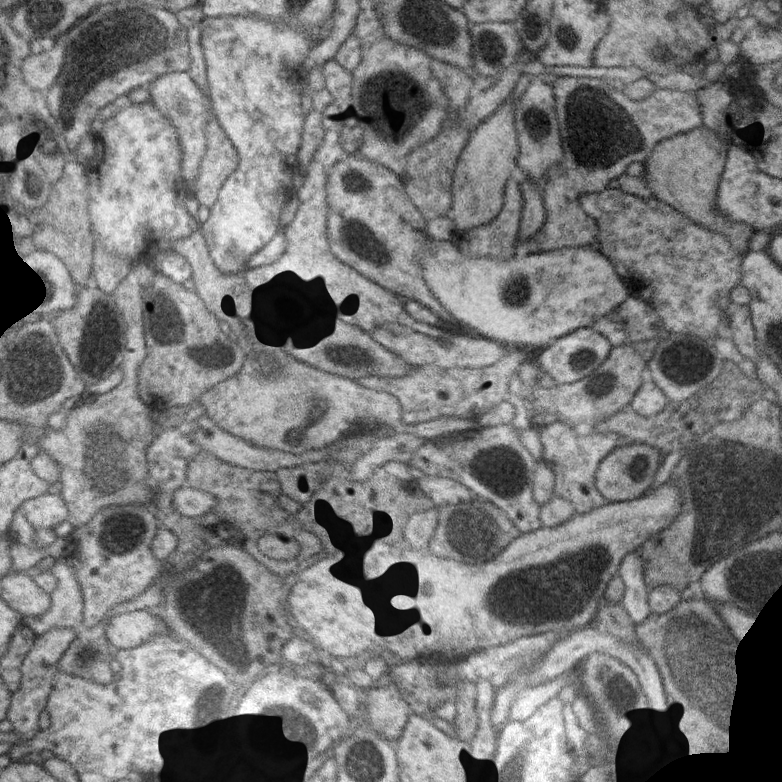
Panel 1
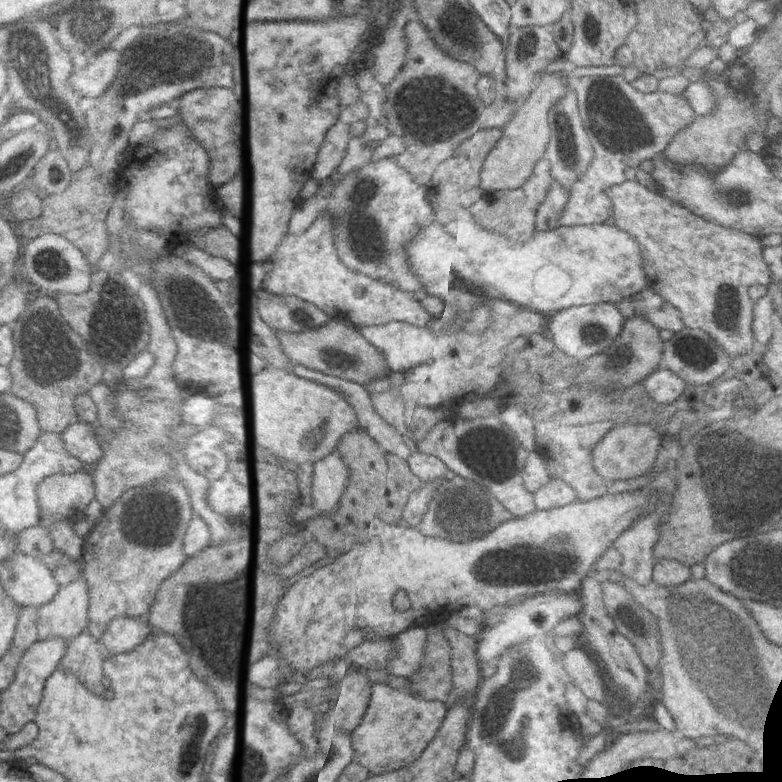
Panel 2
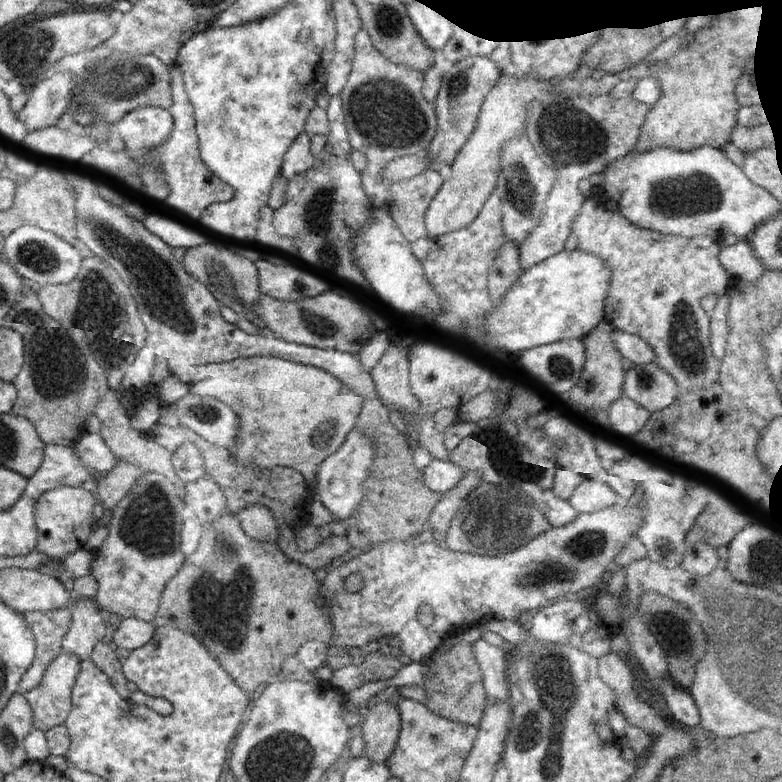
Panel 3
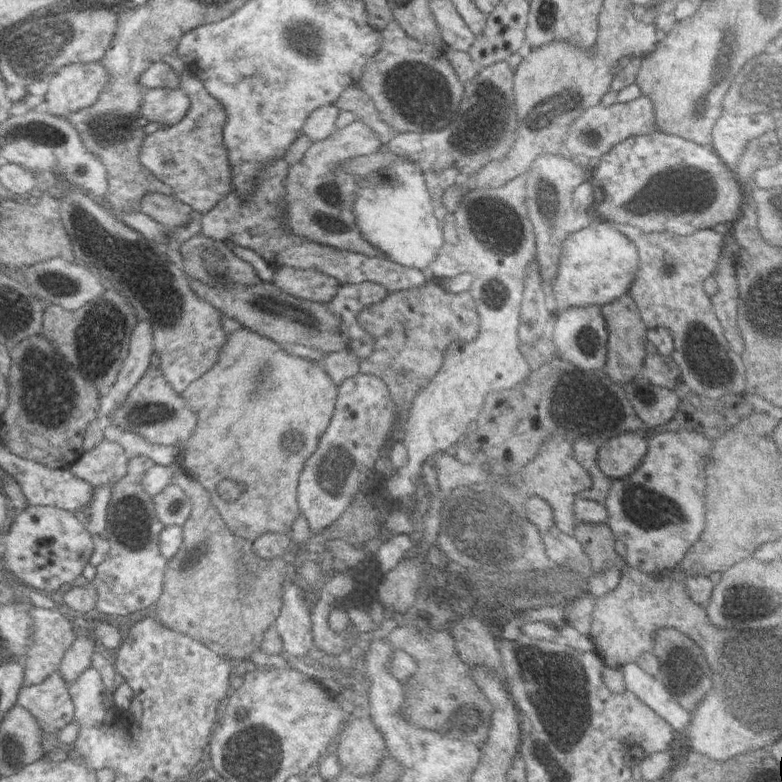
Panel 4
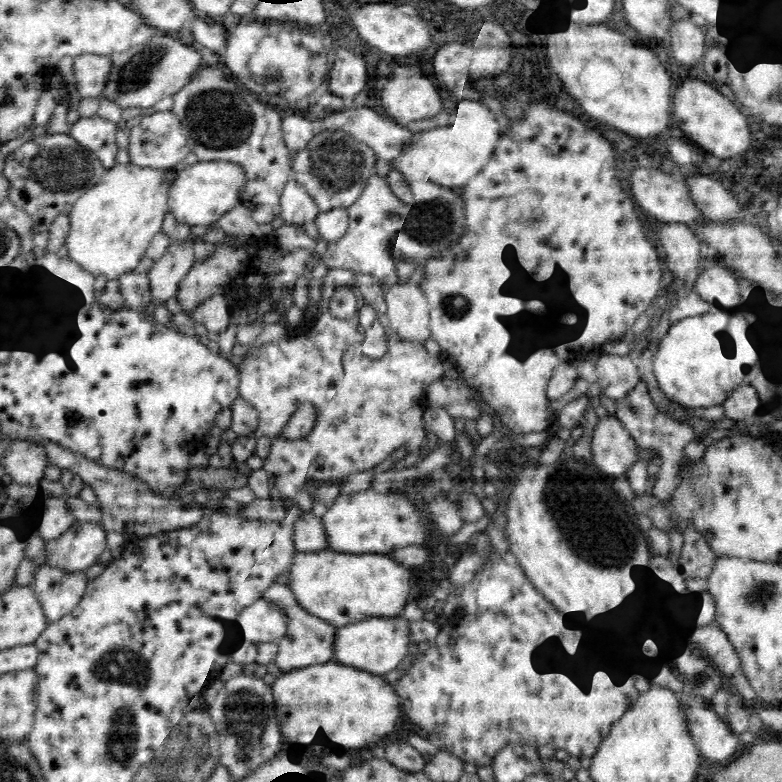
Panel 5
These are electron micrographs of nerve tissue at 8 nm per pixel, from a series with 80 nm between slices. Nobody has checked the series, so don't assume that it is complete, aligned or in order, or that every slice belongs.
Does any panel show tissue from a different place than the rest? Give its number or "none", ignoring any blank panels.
5

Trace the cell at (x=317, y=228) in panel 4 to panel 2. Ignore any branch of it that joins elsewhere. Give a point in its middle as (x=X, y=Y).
(x=378, y=217)

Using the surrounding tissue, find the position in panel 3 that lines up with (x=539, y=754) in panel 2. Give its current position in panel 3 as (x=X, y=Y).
(x=568, y=772)

